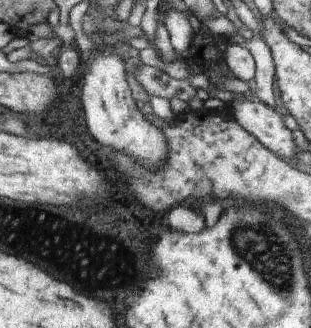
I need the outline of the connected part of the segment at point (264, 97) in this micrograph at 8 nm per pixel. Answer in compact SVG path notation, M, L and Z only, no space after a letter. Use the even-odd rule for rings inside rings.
M257 32L254 33L251 39L245 41L241 47L249 51L255 64L255 88L252 90L253 95L257 97L258 102L273 109L275 105L275 97L273 95L273 76L275 76L275 67L269 47L265 45L264 41L259 39Z

